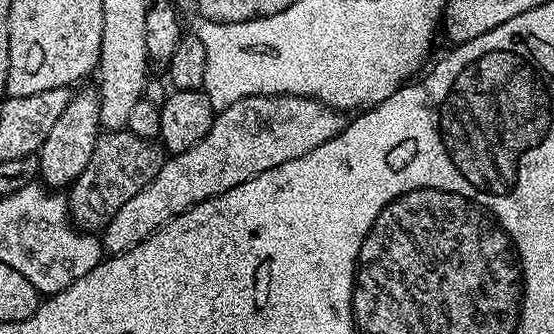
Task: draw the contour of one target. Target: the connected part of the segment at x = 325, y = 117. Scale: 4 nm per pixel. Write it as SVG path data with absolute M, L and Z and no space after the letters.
M255 94L249 98L238 100L213 117L212 127L207 136L194 148L181 154L173 154L165 161L164 167L121 208L114 220L102 231L102 245L109 255L125 254L130 248L142 244L156 230L161 230L171 218L185 214L190 208L218 196L222 192L230 192L230 188L238 188L238 184L246 184L254 176L266 172L270 168L278 168L278 164L286 164L286 160L298 160L306 156L306 152L314 152L318 144L326 144L331 138L337 138L346 125L346 118L339 110L322 104L313 98L299 98L293 94Z

